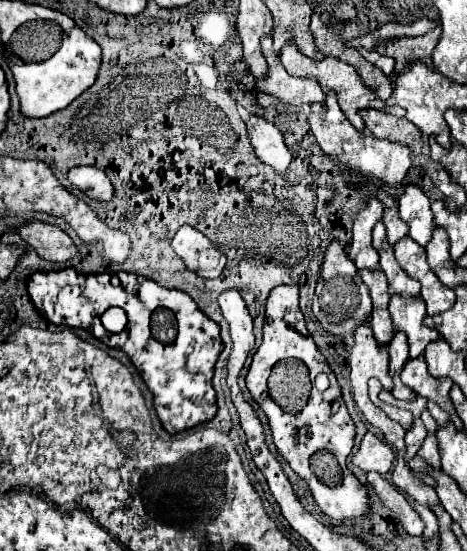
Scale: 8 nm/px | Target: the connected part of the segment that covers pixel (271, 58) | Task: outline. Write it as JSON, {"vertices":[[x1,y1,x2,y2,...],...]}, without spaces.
{"vertices":[[264,36,260,44,262,44,262,54,268,62,268,78,256,82,258,90,270,96,276,96,280,102,288,106,304,106,304,104,312,106,324,100,324,92,318,86,318,82,294,78,284,70,284,66,278,62,278,56,272,50,270,36]]}

